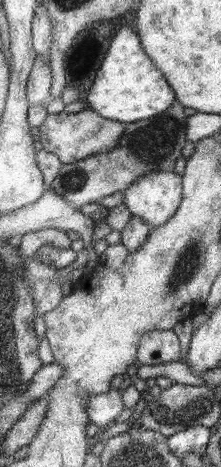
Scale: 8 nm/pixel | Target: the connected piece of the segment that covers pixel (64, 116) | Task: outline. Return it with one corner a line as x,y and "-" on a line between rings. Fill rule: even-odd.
86,108
77,113
63,111
48,114
44,123
39,127
39,141
44,151
57,155
63,164
71,164
91,155
109,152
119,142
125,129
126,123
102,117
92,108

